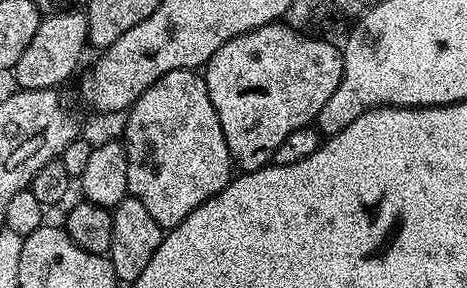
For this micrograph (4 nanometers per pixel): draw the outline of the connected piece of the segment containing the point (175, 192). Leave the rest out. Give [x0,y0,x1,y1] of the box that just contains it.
[125,68,232,230]

